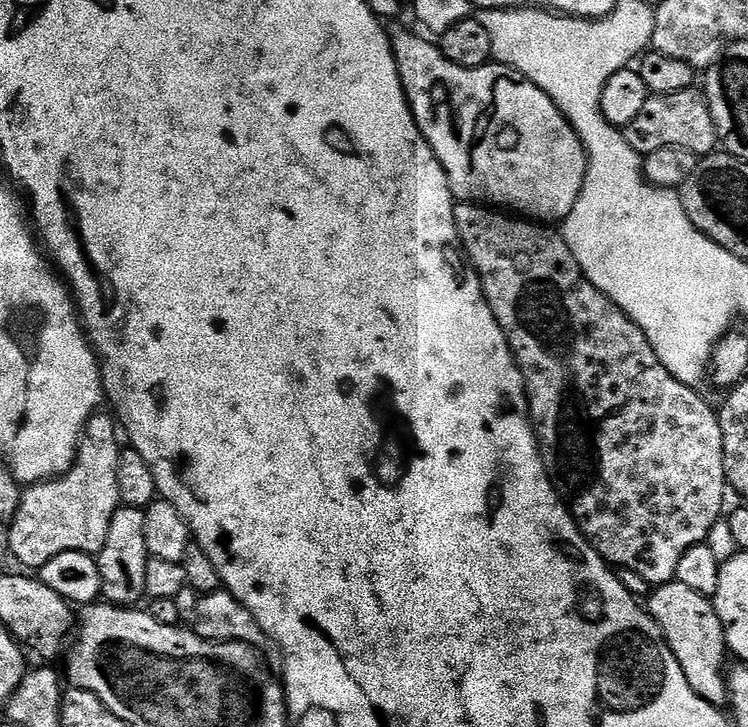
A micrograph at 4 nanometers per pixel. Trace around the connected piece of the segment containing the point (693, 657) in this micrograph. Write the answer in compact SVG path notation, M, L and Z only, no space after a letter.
M678 583L662 584L651 589L652 597L646 600L646 611L651 616L664 635L664 640L670 646L678 666L682 666L682 674L686 674L686 682L690 682L690 690L698 694L706 702L717 706L728 704L728 678L724 663L730 660L728 643L724 637L724 627L716 613L715 603L709 597L698 594L698 590L690 590L690 586Z

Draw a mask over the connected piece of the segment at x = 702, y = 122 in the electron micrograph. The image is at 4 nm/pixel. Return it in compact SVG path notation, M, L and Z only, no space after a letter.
M695 87L678 90L678 94L649 95L646 106L634 122L630 122L622 129L626 142L630 142L632 149L640 153L641 157L649 156L654 150L662 150L666 146L688 148L698 158L703 158L718 148L718 137L714 118L710 114L708 100L703 91Z

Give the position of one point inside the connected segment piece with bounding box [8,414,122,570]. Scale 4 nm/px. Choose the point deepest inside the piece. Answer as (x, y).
(72, 513)

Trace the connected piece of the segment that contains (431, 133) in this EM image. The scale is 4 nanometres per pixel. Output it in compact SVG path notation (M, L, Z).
M393 27L390 35L400 81L404 87L408 104L412 108L414 118L418 122L418 130L422 130L426 142L430 142L438 162L446 170L453 197L460 202L475 202L481 206L495 206L497 209L519 214L533 222L552 222L548 220L563 222L580 197L580 191L588 173L588 154L584 151L584 143L581 142L579 134L572 127L572 123L560 113L556 103L541 88L534 86L534 82L526 79L521 72L516 72L502 63L489 62L480 68L463 68L454 62L450 62L450 58L446 58L442 54L439 43L432 41L431 44L430 41L423 40L422 37L415 36L414 33L407 32L404 28L395 29Z

